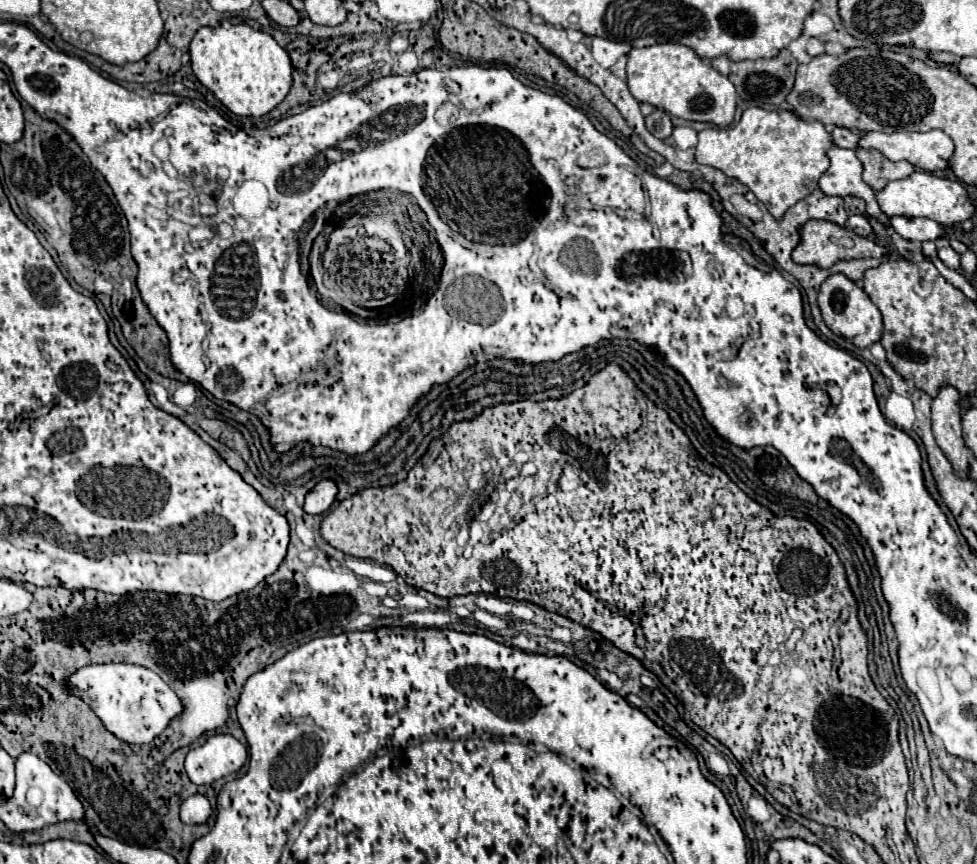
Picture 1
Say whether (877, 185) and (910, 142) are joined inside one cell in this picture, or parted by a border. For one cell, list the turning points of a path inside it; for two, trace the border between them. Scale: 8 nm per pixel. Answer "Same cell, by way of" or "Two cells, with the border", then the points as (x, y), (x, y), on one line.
Two cells, with the border (857, 148), (873, 149), (876, 151), (880, 151), (880, 153), (890, 161), (909, 161), (910, 163), (912, 163), (912, 165), (915, 165), (916, 169)

